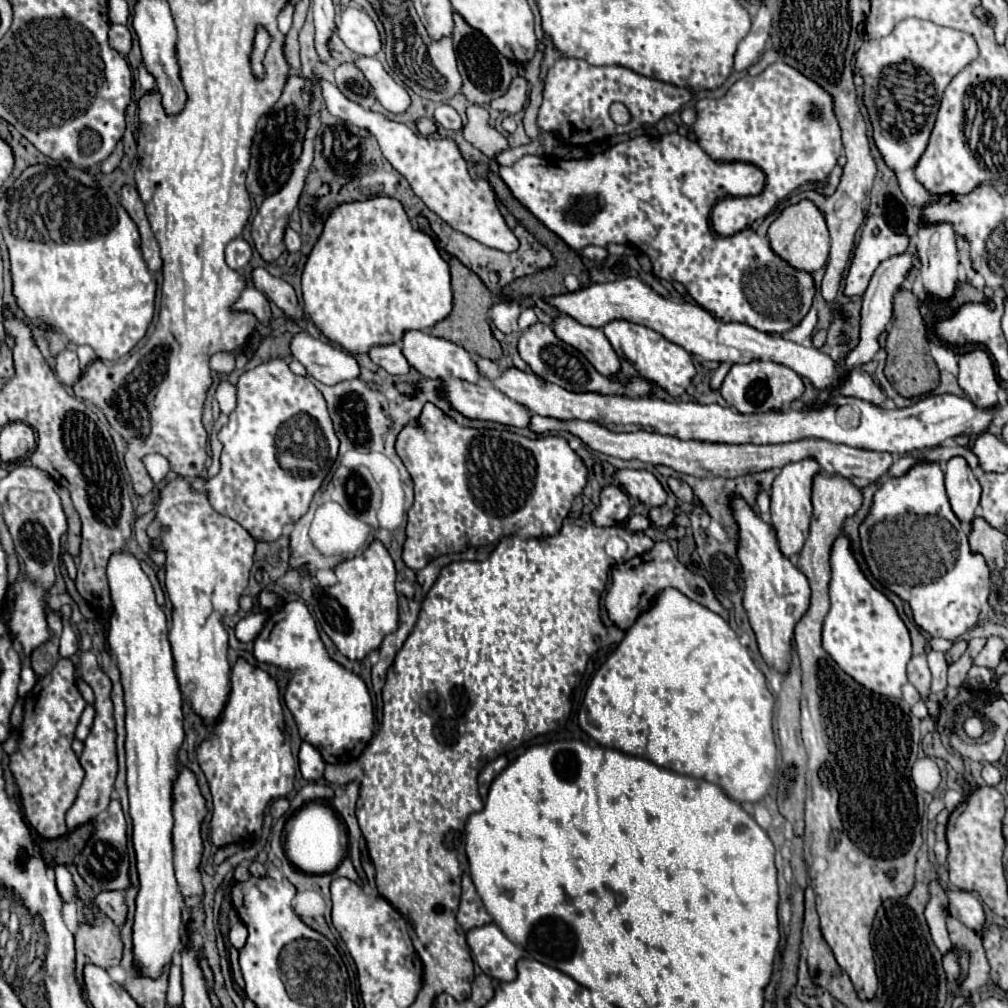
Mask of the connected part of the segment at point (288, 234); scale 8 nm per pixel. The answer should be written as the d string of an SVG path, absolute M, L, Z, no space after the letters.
M291 227L285 229L285 245L287 245L287 251L289 253L299 251L299 247L301 247L301 237Z

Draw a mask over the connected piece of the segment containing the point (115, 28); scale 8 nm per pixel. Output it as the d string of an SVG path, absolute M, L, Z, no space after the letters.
M111 25L109 39L111 39L111 47L115 47L115 51L119 51L121 55L127 55L133 47L133 37L125 25Z

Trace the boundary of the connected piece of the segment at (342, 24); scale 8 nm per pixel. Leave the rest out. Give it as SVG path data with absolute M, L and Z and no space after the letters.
M347 7L341 13L341 19L337 23L337 35L357 55L373 57L383 47L377 25L373 23L373 19L363 9Z

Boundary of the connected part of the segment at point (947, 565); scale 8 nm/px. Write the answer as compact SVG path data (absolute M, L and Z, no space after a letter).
M921 461L901 477L883 477L881 489L875 493L869 517L859 527L861 551L871 573L903 601L911 605L915 623L931 637L949 641L959 639L975 627L991 587L991 569L983 555L973 553L967 543L967 529L957 519L945 493L943 469L937 461Z

